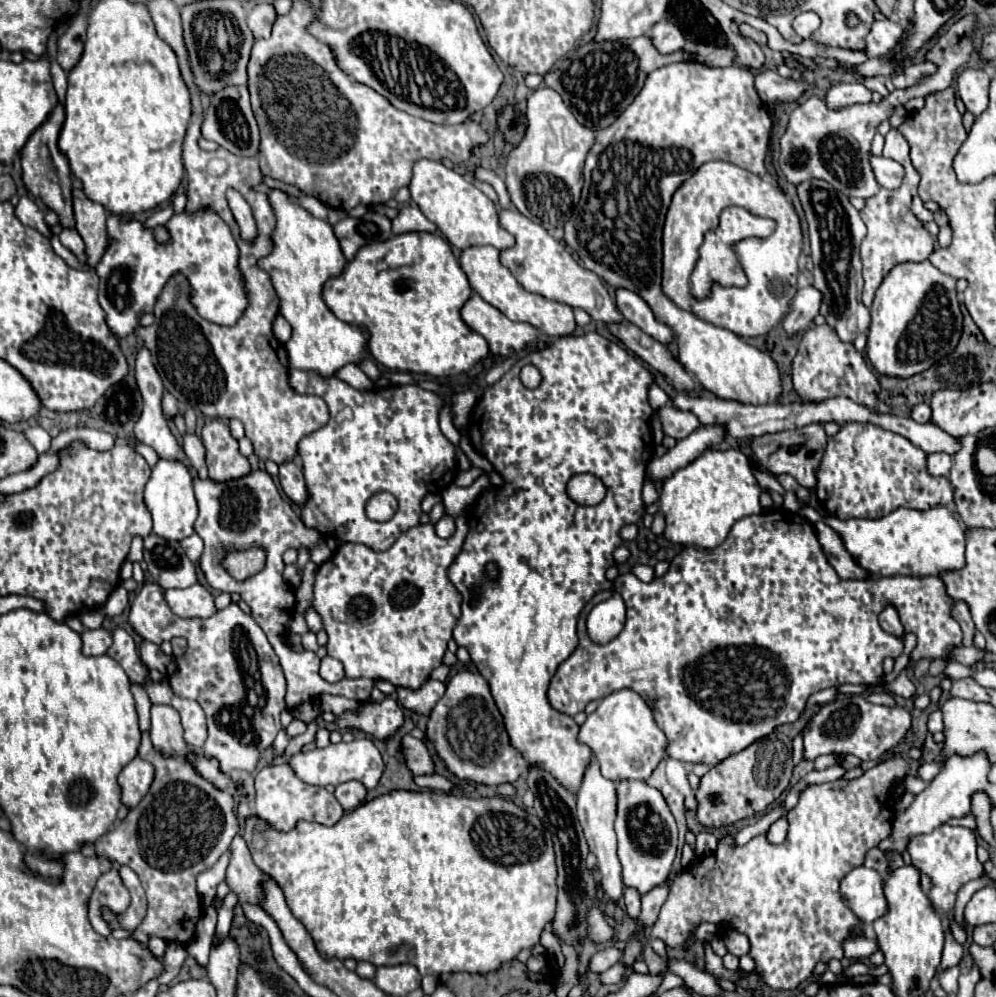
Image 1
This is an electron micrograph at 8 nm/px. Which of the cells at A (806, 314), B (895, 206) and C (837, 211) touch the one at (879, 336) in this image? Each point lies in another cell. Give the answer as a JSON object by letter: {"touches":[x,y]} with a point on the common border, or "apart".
{"A":"apart","B":{"touches":[891,269]},"C":{"touches":[869,319]}}

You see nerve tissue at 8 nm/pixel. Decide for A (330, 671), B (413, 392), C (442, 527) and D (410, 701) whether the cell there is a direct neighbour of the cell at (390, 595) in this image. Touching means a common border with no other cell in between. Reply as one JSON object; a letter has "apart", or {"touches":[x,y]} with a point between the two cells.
{"A":{"touches":[340,661]},"B":{"touches":[380,550]},"C":{"touches":[447,537]},"D":{"touches":[411,687]}}

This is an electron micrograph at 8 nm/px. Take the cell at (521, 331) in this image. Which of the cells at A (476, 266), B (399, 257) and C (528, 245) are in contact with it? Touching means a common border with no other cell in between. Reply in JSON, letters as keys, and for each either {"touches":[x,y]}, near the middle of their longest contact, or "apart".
{"A":{"touches":[504,313]},"B":{"touches":[472,329]},"C":"apart"}

